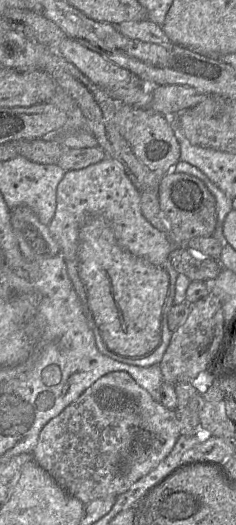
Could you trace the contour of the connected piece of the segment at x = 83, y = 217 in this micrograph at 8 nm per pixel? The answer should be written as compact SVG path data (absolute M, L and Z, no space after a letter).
M107 156L84 169L66 171L57 186L56 210L48 229L60 246L68 276L79 297L98 350L130 365L159 365L173 333L169 329L167 316L174 305L176 279L179 275L170 261L174 243L143 216L141 192L128 178L122 165Z

